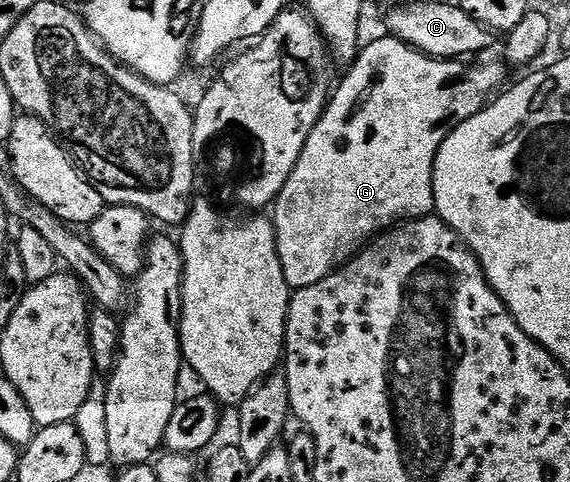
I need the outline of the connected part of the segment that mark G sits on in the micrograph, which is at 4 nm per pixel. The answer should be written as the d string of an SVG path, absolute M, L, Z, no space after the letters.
M385 38L378 39L375 43L368 44L367 47L365 44L359 50L358 58L349 64L347 71L350 72L343 77L342 84L339 87L337 84L333 88L326 110L318 118L318 124L312 129L312 133L304 145L304 153L300 153L300 161L296 161L296 169L292 169L284 189L272 204L272 212L274 211L272 222L278 242L280 265L284 269L284 277L292 289L316 285L320 281L324 281L324 277L328 277L340 267L345 267L367 243L381 235L383 231L411 219L427 218L434 211L434 162L440 145L461 123L468 121L468 117L472 117L477 111L482 110L487 103L491 102L495 92L507 82L507 80L505 81L507 68L501 62L499 62L500 64L482 63L479 67L469 67L466 64L469 62L456 59L434 59L430 55L416 50L415 47L401 43L396 38Z

